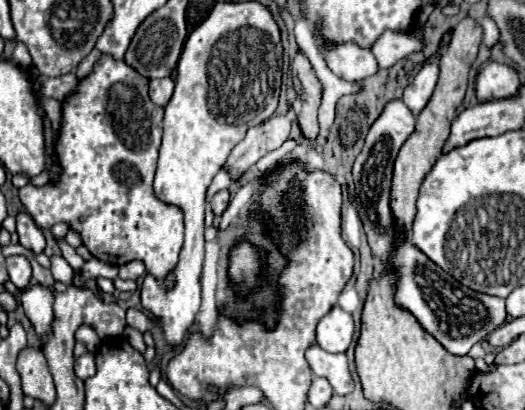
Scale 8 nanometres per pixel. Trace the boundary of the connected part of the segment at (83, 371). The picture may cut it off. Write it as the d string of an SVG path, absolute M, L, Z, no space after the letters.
M84 353L82 357L76 359L74 363L74 373L84 381L88 377L92 377L96 373L96 365L94 365L94 355L92 353Z

